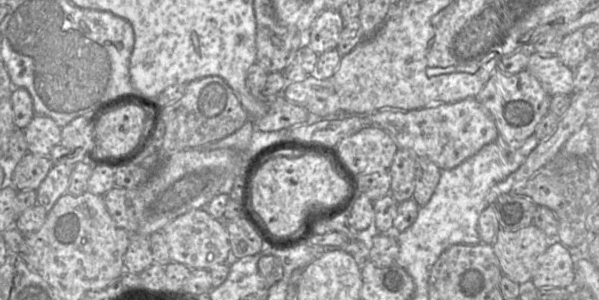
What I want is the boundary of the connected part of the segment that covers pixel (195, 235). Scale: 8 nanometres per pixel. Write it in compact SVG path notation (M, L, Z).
M203 209L192 210L175 218L162 229L162 234L169 246L172 262L190 269L210 270L221 264L231 266L238 260L232 256L223 222L214 219Z

